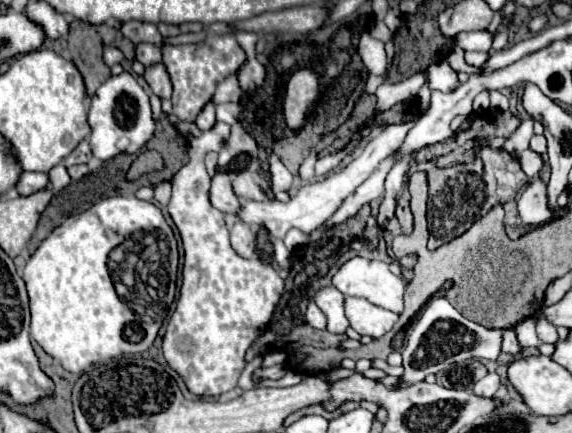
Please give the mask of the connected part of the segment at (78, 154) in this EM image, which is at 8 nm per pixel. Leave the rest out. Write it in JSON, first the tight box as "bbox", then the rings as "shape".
{"bbox":[63,140,91,166],"shape":[[[83,140],[79,142],[79,146],[63,160],[65,166],[73,166],[73,164],[87,164],[91,158],[91,148],[89,148],[89,142]]]}

